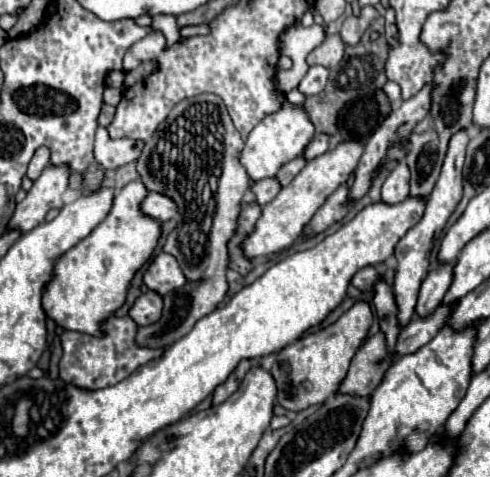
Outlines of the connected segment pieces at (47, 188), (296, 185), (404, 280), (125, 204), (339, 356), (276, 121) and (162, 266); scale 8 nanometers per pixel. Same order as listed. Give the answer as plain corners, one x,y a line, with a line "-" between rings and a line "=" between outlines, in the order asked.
48,166
38,180
34,180
26,198
16,204
14,216
8,222
8,230
30,232
34,226
44,222
44,216
52,208
60,208
62,194
68,190
70,170
62,166
=
350,140
350,142
338,144
332,152
326,152
310,160
288,186
284,186
268,204
262,206
262,214
254,230
240,244
244,256
248,260
254,260
258,256
270,256
284,248
290,248
292,242
302,234
304,226
310,222
314,212
324,204
326,196
330,196
330,192
334,192
338,186
346,184
350,172
356,170
360,156
362,156
362,144
356,140
=
458,130
450,138
440,178
438,178
438,182
434,186
434,192
432,192
430,200
426,202
426,212
424,212
422,220
414,228
410,228
406,232
406,236
396,244
396,254
394,254
394,258
396,258
396,278
394,278
392,290
394,290
396,304
398,304
400,326
406,326
410,322
412,314
414,314
420,284
426,278
426,272
430,270
430,252
434,248
434,242
440,238
442,228
446,226
448,218
452,216
452,212
456,210
456,206
458,206
458,202
462,198
462,166
464,166
466,146
468,146
468,130
=
136,180
136,182
126,184
114,196
114,204
112,204
112,210
108,212
108,216
84,240
80,240
74,248
70,248
58,260
56,270
54,270
54,280
44,290
42,306
44,306
46,314
64,330
98,332
98,320
112,316
112,312
124,304
134,272
140,270
140,266
150,258
150,254
154,252
158,238
160,238
160,224
154,224
154,220
146,220
146,216
142,216
142,212
138,212
138,204
144,200
146,194
148,192
142,182
=
356,302
348,312
340,316
336,324
316,334
304,336
276,354
274,380
278,384
278,402
292,412
300,412
308,406
322,404
326,398
338,394
342,380
350,368
350,360
368,336
372,324
372,310
366,302
=
284,102
278,112
266,116
248,134
244,150
240,152
240,164
246,168
252,182
272,178
286,162
298,158
304,152
304,148
312,140
312,136
314,136
314,124
306,116
304,108
290,104
290,102
=
160,252
158,256
154,256
154,260
148,264
148,268
144,272
144,284
158,294
166,294
174,288
180,288
186,282
188,280
186,280
178,260
166,252

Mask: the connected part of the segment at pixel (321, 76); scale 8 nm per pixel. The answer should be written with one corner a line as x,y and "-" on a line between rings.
310,66
308,74
302,78
298,90
300,90
304,96
318,94
318,92
324,90
326,80
328,80
328,68
324,68
324,66

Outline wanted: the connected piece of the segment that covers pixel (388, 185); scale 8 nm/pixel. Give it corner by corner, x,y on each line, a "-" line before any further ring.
398,162
396,168
388,174
388,178
382,184
382,202
384,204
398,204
408,198
408,182
410,182
410,170
406,168
406,162

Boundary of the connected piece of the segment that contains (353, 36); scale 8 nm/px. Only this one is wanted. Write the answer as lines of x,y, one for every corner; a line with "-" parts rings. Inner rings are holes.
364,6
358,18
356,18
356,16
350,16
350,18
344,22
342,30
340,30
340,36
342,36
344,44
356,46
356,44
360,42
362,34
370,28
370,24
372,24
372,20
374,20
376,16
378,16
378,10
376,10
374,6

